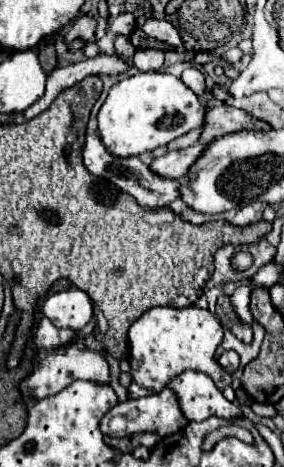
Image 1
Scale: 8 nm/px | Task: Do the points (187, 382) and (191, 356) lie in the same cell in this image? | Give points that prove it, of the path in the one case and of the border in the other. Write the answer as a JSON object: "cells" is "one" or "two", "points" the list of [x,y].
{"cells":"two","points":[[166,387],[181,373],[196,371],[211,377],[215,385],[223,392]]}

